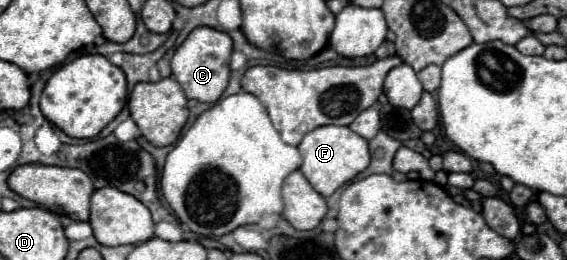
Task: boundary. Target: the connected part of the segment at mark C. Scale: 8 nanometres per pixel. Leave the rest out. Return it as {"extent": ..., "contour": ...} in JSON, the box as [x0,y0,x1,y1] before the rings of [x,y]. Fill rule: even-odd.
{"extent":[172,28,232,104],"contour":[[[196,28],[188,34],[188,38],[178,46],[172,58],[172,76],[180,82],[184,94],[188,98],[214,104],[228,86],[230,78],[230,54],[232,54],[232,38],[226,32],[214,28]]]}

